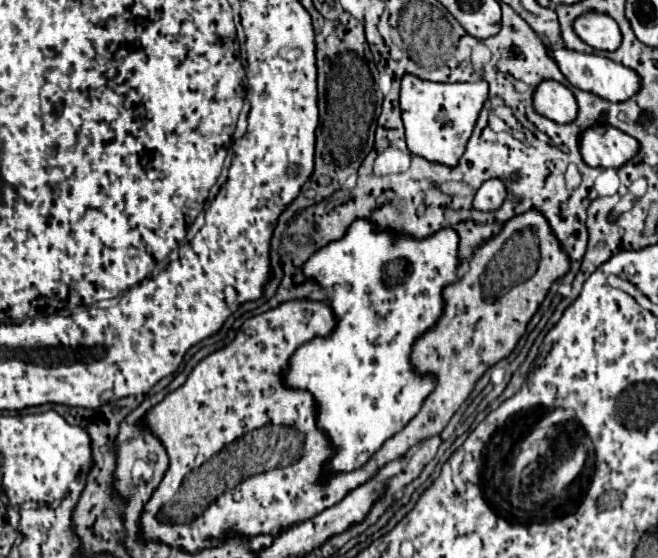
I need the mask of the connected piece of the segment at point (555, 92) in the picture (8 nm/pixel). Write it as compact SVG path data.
M545 80L537 86L535 90L535 110L557 122L557 124L569 124L577 118L577 102L575 96L571 94L569 88L565 88L559 82L553 80Z

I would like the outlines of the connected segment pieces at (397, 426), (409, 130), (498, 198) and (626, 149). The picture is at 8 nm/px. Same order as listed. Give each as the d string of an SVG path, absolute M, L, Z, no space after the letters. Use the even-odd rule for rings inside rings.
M355 220L341 240L317 250L307 264L303 264L305 276L315 278L329 294L327 304L337 316L337 328L329 338L307 342L293 354L287 382L293 388L309 390L315 396L319 408L317 424L337 446L337 454L327 462L325 470L351 472L361 468L387 438L405 428L405 424L419 412L423 400L431 394L435 378L415 374L409 362L409 352L413 342L433 328L441 316L441 292L447 284L455 282L459 264L457 246L459 236L455 230L441 230L425 240L413 240L407 236L393 236L391 232L377 234L369 220Z
M405 76L401 82L401 112L403 112L403 124L405 124L405 138L407 138L407 148L411 150L411 154L421 156L429 162L437 162L443 166L457 166L459 158L465 152L465 144L473 132L473 126L477 122L479 110L487 100L487 82L479 80L479 82L457 82L457 84L437 84L437 82L427 82L415 76ZM439 112L445 112L447 122L441 124L437 120Z
M487 180L477 190L475 200L473 200L473 208L475 210L483 210L483 212L497 210L503 204L505 194L507 194L505 192L505 184L501 180Z
M597 124L581 134L581 156L593 168L621 168L637 152L639 144L633 136L607 124Z

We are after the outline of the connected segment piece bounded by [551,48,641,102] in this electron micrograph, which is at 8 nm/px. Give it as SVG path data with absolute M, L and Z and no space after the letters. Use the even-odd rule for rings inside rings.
M559 48L553 50L551 56L557 60L561 72L565 74L565 78L579 90L591 92L601 96L603 100L609 102L625 102L629 100L629 96L635 96L641 90L641 76L637 76L635 70L617 64L605 56L597 56L597 54L581 54L575 50L567 50L567 48Z

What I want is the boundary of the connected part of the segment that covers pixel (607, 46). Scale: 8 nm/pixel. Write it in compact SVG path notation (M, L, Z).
M589 12L579 16L573 28L577 36L595 50L615 52L621 46L621 30L611 16Z

